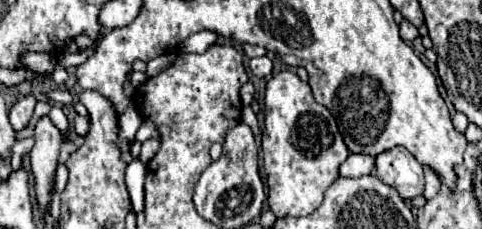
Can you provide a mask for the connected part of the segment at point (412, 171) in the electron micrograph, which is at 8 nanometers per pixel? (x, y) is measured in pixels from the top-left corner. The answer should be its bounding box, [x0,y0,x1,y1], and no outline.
[377,147,423,199]

